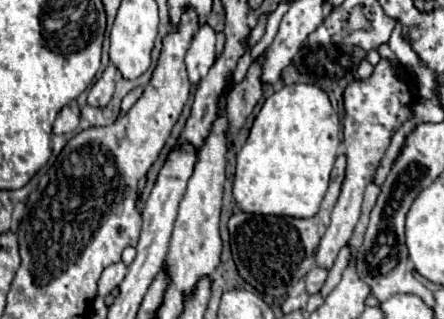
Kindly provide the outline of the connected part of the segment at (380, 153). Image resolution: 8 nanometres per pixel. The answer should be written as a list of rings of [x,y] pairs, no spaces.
[[[380,59],[378,65],[374,65],[374,71],[368,79],[354,79],[344,89],[344,143],[346,143],[346,179],[342,183],[340,197],[332,211],[332,221],[320,241],[316,263],[320,267],[330,269],[338,251],[350,241],[354,225],[360,217],[360,205],[366,185],[372,181],[372,175],[376,173],[378,163],[384,157],[384,151],[390,145],[392,135],[396,129],[402,127],[412,115],[412,105],[416,97],[414,91],[410,91],[410,83],[400,77],[400,73],[394,71],[388,59]]]

